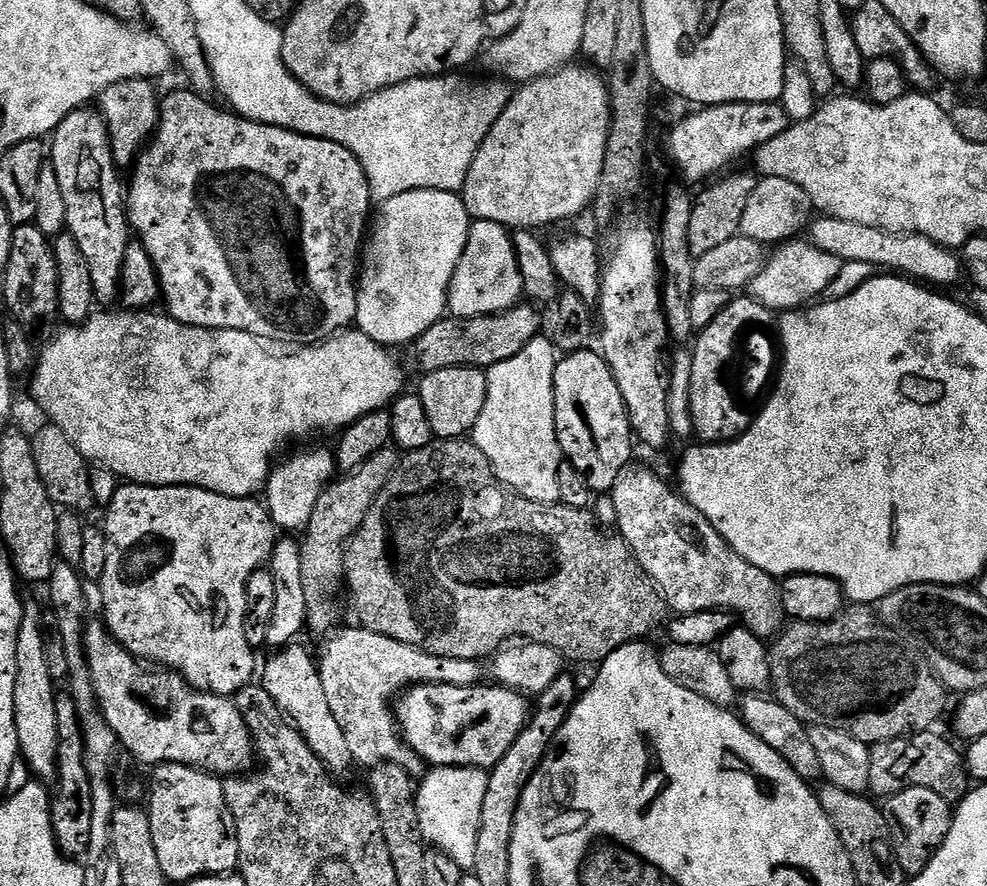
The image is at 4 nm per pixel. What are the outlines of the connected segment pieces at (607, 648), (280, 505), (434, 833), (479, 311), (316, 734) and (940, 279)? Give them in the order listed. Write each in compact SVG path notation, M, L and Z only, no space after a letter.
M433 439L424 449L407 453L400 461L400 469L390 478L390 482L378 494L374 506L366 514L362 526L352 536L344 553L344 570L347 587L352 587L352 596L356 599L356 612L360 615L359 623L372 632L410 646L420 648L442 658L466 658L483 661L491 657L505 642L523 638L534 644L545 644L558 650L565 661L581 660L584 664L599 665L616 648L624 644L634 644L648 638L648 635L664 620L666 605L660 589L642 570L636 556L624 537L619 534L603 536L601 525L587 508L571 508L559 502L554 504L536 504L516 495L501 484L492 473L490 462L482 450L471 439L459 440Z
M308 448L282 460L268 476L266 507L272 515L273 524L281 533L300 534L307 528L310 514L314 514L314 506L318 506L318 498L337 475L336 458L329 449L327 452L324 448Z
M433 767L419 781L416 790L418 822L422 826L425 845L454 858L454 862L458 862L458 866L465 870L471 870L474 866L487 781L488 772L482 768Z
M472 221L466 250L462 250L458 270L454 270L454 278L448 287L447 311L455 319L493 316L521 303L524 296L524 279L512 237L513 233L498 222Z
M293 642L286 648L273 651L272 657L265 664L263 661L262 676L264 672L264 680L262 679L262 686L266 690L266 694L270 694L270 698L274 698L274 702L284 711L284 715L288 717L290 723L302 734L302 738L306 738L306 742L314 750L314 754L318 754L318 758L324 763L324 767L333 774L348 772L354 768L350 745L346 743L346 734L342 734L342 726L338 726L338 721L334 719L334 713L330 711L330 701L326 699L326 690L322 686L317 657L311 656L302 645L303 643Z
M816 218L810 224L811 243L827 254L850 262L872 263L877 270L891 270L928 286L952 284L962 276L962 260L953 249L943 248L925 236L909 232L883 232L874 226L858 226L858 222L842 222L831 218Z

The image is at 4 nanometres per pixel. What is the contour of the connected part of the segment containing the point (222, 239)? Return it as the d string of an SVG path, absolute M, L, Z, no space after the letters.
M191 90L183 91L172 92L161 99L160 122L150 143L135 161L132 181L126 184L128 223L131 231L140 235L137 236L138 243L146 246L146 254L150 254L154 262L160 279L162 304L168 307L165 308L167 315L180 324L189 324L191 328L242 330L269 342L285 340L288 346L321 344L336 333L351 329L356 322L358 269L362 264L362 249L374 208L370 182L366 178L366 170L362 170L362 162L358 162L346 146L338 146L338 142L310 138L288 128L259 124L223 107L214 108L209 99L197 96Z

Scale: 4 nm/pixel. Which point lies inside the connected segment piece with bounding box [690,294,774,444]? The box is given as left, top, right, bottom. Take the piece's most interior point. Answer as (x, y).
(715, 416)

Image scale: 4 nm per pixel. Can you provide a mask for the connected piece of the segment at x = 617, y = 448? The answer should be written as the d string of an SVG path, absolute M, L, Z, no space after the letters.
M599 351L570 352L557 363L554 370L554 414L563 459L572 464L574 470L582 474L582 478L586 478L593 493L611 493L624 469L633 463L634 433L622 398L622 390L618 390L618 382Z

